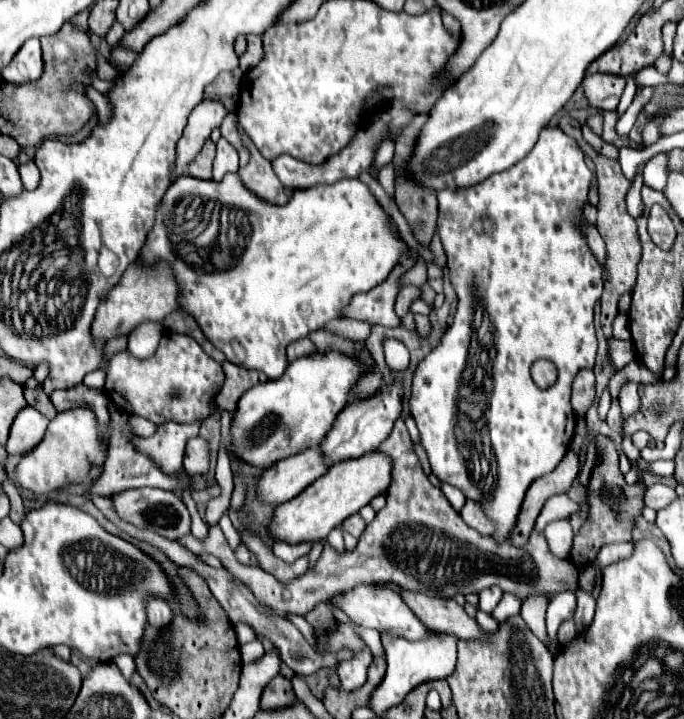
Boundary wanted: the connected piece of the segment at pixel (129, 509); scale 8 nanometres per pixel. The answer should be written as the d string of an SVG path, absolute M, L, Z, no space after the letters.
M130 489L130 491L122 491L118 495L112 497L118 515L140 527L140 529L150 529L162 537L168 539L178 539L190 533L190 513L184 505L184 501L174 493L174 491L164 491L164 489Z

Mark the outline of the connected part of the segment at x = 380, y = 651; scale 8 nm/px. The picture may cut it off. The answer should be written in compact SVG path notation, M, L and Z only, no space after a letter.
M352 625L354 631L364 639L367 646L370 648L374 657L380 657L385 654L384 648L380 640L380 633L374 629L365 629L358 627L357 625Z

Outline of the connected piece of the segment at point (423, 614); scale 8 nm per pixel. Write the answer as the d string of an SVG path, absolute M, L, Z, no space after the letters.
M400 589L400 595L416 617L432 631L452 633L458 639L478 639L484 635L476 619L468 617L454 599L426 597L424 593L414 593L408 589Z

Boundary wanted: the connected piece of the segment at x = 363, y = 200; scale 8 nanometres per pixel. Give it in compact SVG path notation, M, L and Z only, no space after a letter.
M226 175L220 183L216 181L202 181L196 177L180 177L176 183L172 183L166 191L166 195L162 197L162 203L158 205L158 213L156 213L156 223L152 229L152 235L148 235L146 245L140 251L140 257L146 259L148 263L152 263L154 259L166 259L172 269L174 275L178 277L178 285L182 285L182 293L180 293L180 311L192 315L198 325L202 327L204 335L208 337L208 341L220 349L226 359L234 365L240 365L244 369L256 369L268 375L268 379L276 379L284 373L288 361L286 361L286 345L306 337L308 333L324 327L326 323L330 323L332 319L340 317L340 311L350 303L352 295L360 293L360 291L368 291L372 287L376 287L378 283L386 281L386 275L392 273L392 269L400 263L400 257L408 253L408 245L404 239L400 239L394 231L392 231L392 223L390 223L390 215L378 205L376 197L370 193L368 185L362 183L360 179L342 179L334 185L318 185L312 189L304 189L304 191L294 191L290 201L286 205L270 205L258 197L254 197L252 191L248 191L242 181L238 179L238 175Z

